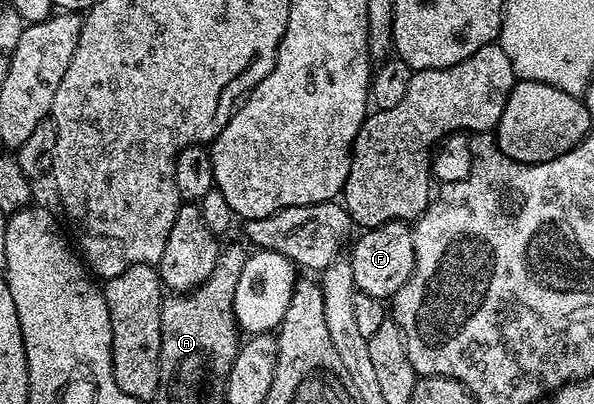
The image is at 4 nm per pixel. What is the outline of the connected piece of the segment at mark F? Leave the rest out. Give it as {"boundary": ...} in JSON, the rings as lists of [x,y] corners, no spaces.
{"boundary":[[[393,220],[379,228],[368,228],[361,233],[358,241],[353,241],[348,252],[348,259],[352,266],[352,278],[356,282],[358,291],[372,294],[372,298],[389,301],[412,278],[414,263],[416,262],[416,246],[414,245],[414,230],[409,223]]]}

